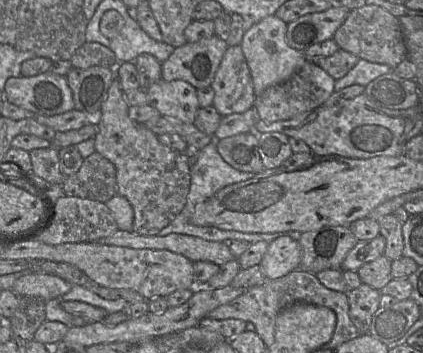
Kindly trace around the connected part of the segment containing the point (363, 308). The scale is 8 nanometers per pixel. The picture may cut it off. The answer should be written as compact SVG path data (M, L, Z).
M362 283L358 288L346 293L349 317L358 334L367 334L374 313L380 308L381 294L378 290Z

